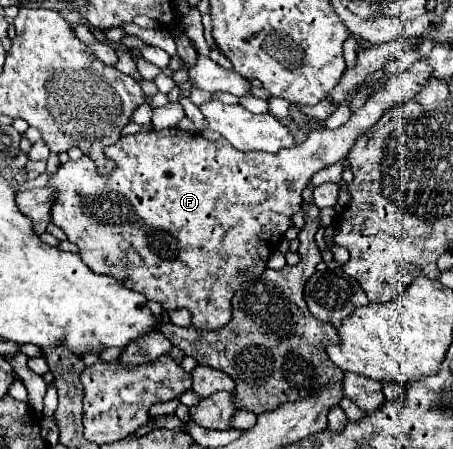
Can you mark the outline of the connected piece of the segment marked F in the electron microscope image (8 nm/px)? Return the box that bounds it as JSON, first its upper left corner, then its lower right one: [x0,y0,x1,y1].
[48,58,430,330]

